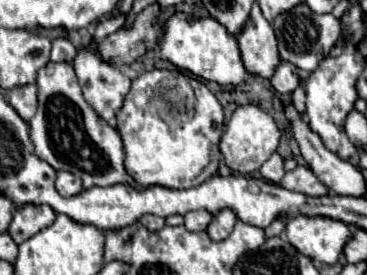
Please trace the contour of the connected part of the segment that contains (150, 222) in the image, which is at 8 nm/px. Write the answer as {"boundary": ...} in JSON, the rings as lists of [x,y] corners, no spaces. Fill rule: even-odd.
{"boundary":[[[150,215],[150,217],[140,217],[138,223],[144,225],[148,231],[154,231],[154,233],[164,227],[164,219],[162,219],[162,217],[154,217],[154,215]]]}

